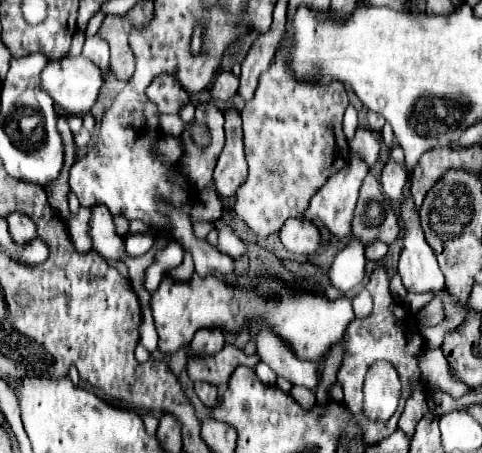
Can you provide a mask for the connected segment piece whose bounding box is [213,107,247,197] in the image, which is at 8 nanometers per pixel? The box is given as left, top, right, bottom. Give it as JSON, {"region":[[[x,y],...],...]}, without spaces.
{"region":[[[235,107],[225,111],[227,117],[227,151],[221,151],[213,171],[213,181],[221,197],[233,197],[247,179],[247,165],[241,147],[241,115]]]}

